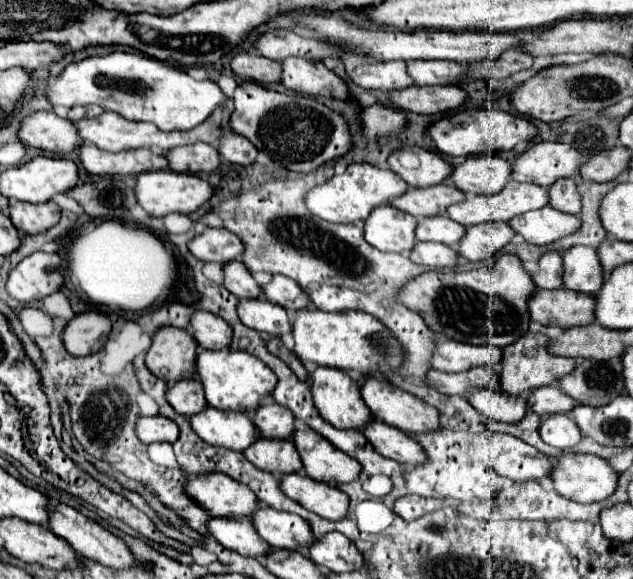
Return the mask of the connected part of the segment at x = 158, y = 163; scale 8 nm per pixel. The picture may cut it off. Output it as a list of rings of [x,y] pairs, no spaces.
[[[78,146],[78,158],[88,174],[94,176],[116,176],[116,174],[140,174],[148,170],[162,170],[166,162],[162,156],[146,150],[132,148],[122,152],[104,152],[96,146]]]

